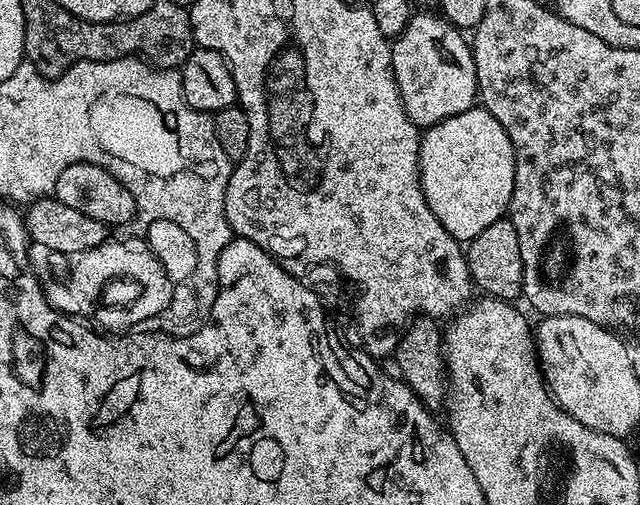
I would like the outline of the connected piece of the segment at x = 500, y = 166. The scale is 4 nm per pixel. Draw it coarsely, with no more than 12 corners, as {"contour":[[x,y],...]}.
{"contour":[[483,107],[427,126],[420,186],[461,243],[508,212],[516,156]]}

